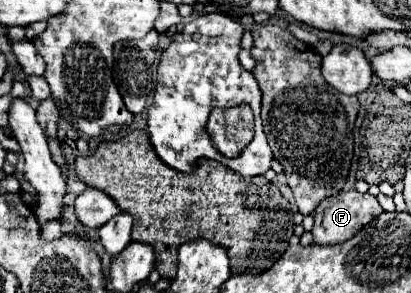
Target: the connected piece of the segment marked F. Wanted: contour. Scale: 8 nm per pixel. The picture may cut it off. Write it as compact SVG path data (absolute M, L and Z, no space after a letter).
M340 191L338 195L324 199L318 205L318 211L314 211L314 243L316 245L338 245L344 243L348 239L352 239L364 225L368 225L370 221L374 221L378 215L382 215L384 209L380 207L378 199L372 197L370 193L360 195L358 191Z

